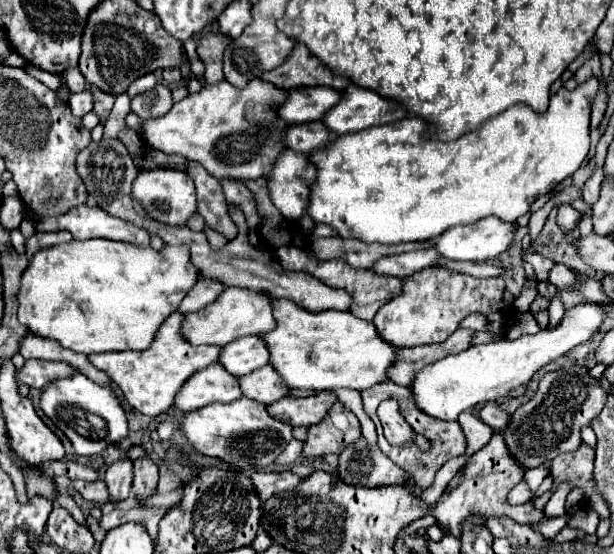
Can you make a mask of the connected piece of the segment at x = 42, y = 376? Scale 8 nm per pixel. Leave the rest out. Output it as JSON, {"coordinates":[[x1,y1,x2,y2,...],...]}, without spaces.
{"coordinates":[[30,359,26,361,24,369,16,373,18,383,26,383,34,389,44,389,48,383,58,379,68,379,80,373,66,361,44,361,44,359]]}

